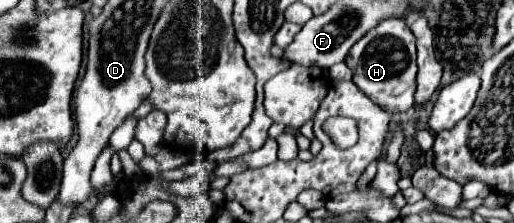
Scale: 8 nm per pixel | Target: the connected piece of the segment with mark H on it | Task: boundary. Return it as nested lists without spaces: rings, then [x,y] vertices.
[[[385,18],[385,22],[379,22],[357,42],[357,46],[353,46],[353,50],[349,50],[345,62],[353,70],[353,82],[389,114],[405,112],[413,106],[417,88],[417,50],[415,36],[403,18]]]

